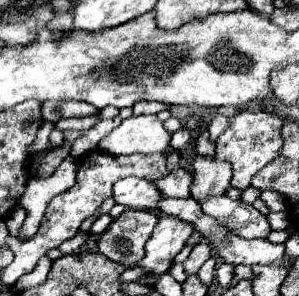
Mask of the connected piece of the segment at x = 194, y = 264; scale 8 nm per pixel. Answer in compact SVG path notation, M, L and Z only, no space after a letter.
M200 242L192 248L190 256L184 262L184 270L186 274L196 274L200 270L200 266L206 262L206 258L210 258L210 246L206 242Z

